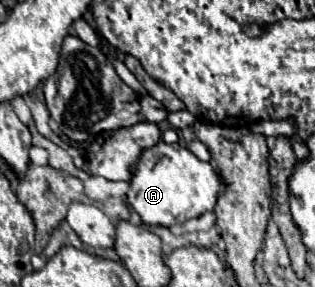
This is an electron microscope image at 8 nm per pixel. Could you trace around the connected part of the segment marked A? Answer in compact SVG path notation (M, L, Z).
M159 141L155 147L143 151L137 171L131 179L127 203L141 215L145 225L173 227L193 217L201 217L215 209L219 195L227 189L223 177L211 167L211 163L197 159L187 147L177 143Z

